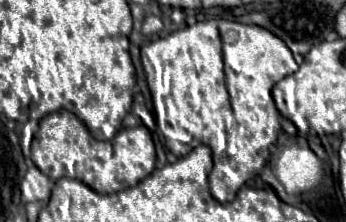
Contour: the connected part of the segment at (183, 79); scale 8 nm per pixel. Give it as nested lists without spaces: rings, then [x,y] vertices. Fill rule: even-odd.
[[[213,18],[199,21],[195,25],[189,25],[167,37],[150,42],[141,48],[141,62],[151,92],[158,128],[165,137],[166,148],[177,157],[182,157],[193,148],[188,143],[211,147],[211,195],[221,203],[233,201],[247,179],[265,165],[269,157],[269,147],[277,141],[281,129],[280,113],[273,103],[271,87],[279,79],[297,71],[297,63],[289,47],[271,31],[257,25]]]

